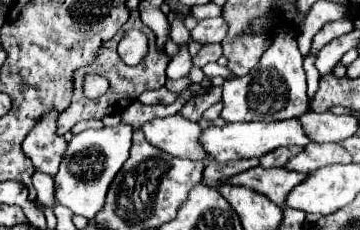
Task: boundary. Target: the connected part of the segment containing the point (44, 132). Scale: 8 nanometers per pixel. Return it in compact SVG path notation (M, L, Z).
M57 111L45 113L45 117L37 121L37 125L23 141L23 151L33 161L33 167L49 175L57 173L61 157L67 149L65 139L55 133L57 115L59 115Z

